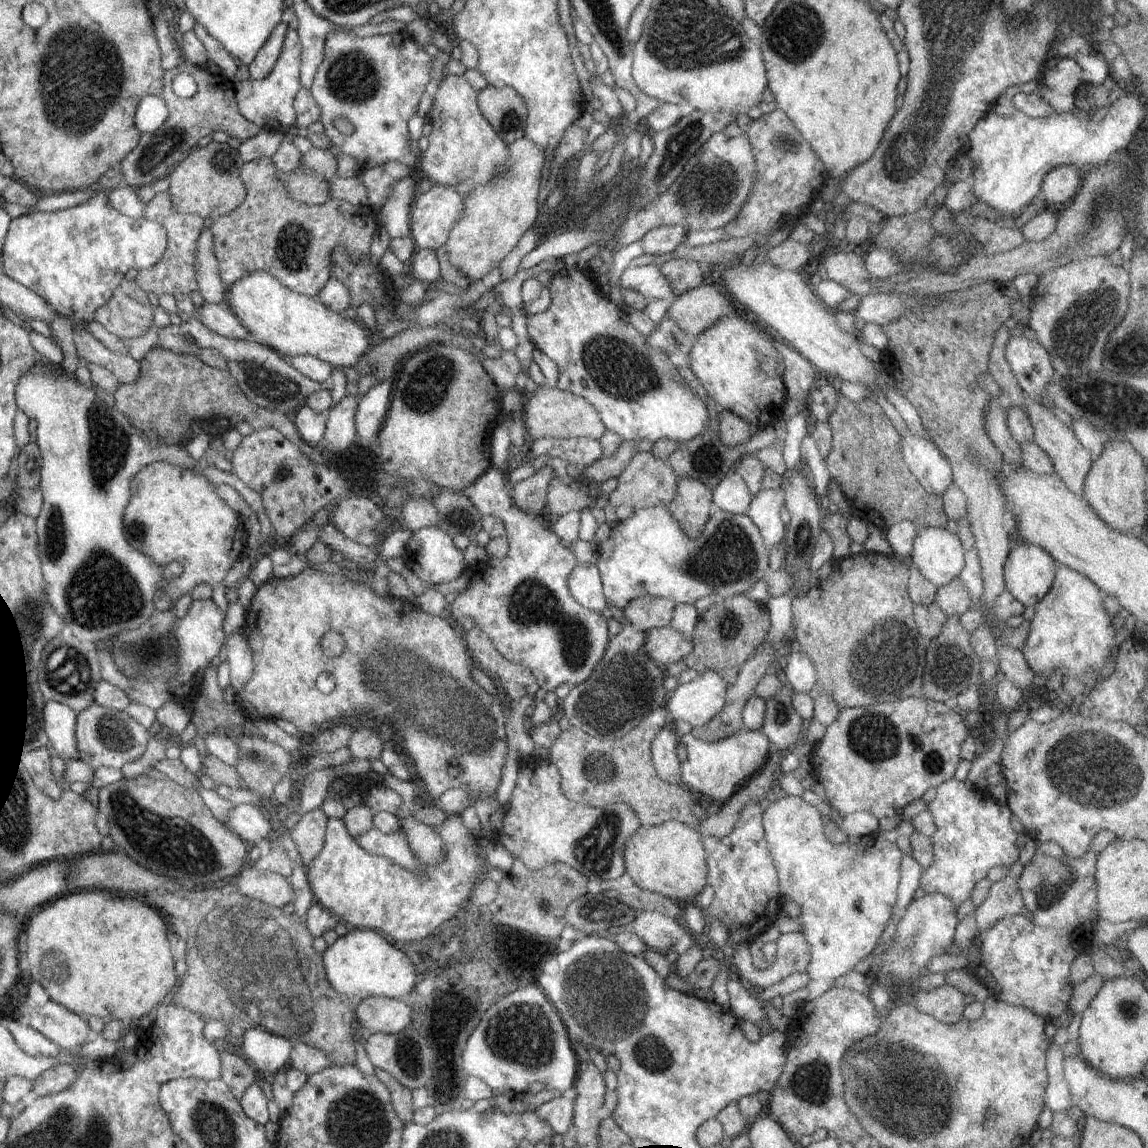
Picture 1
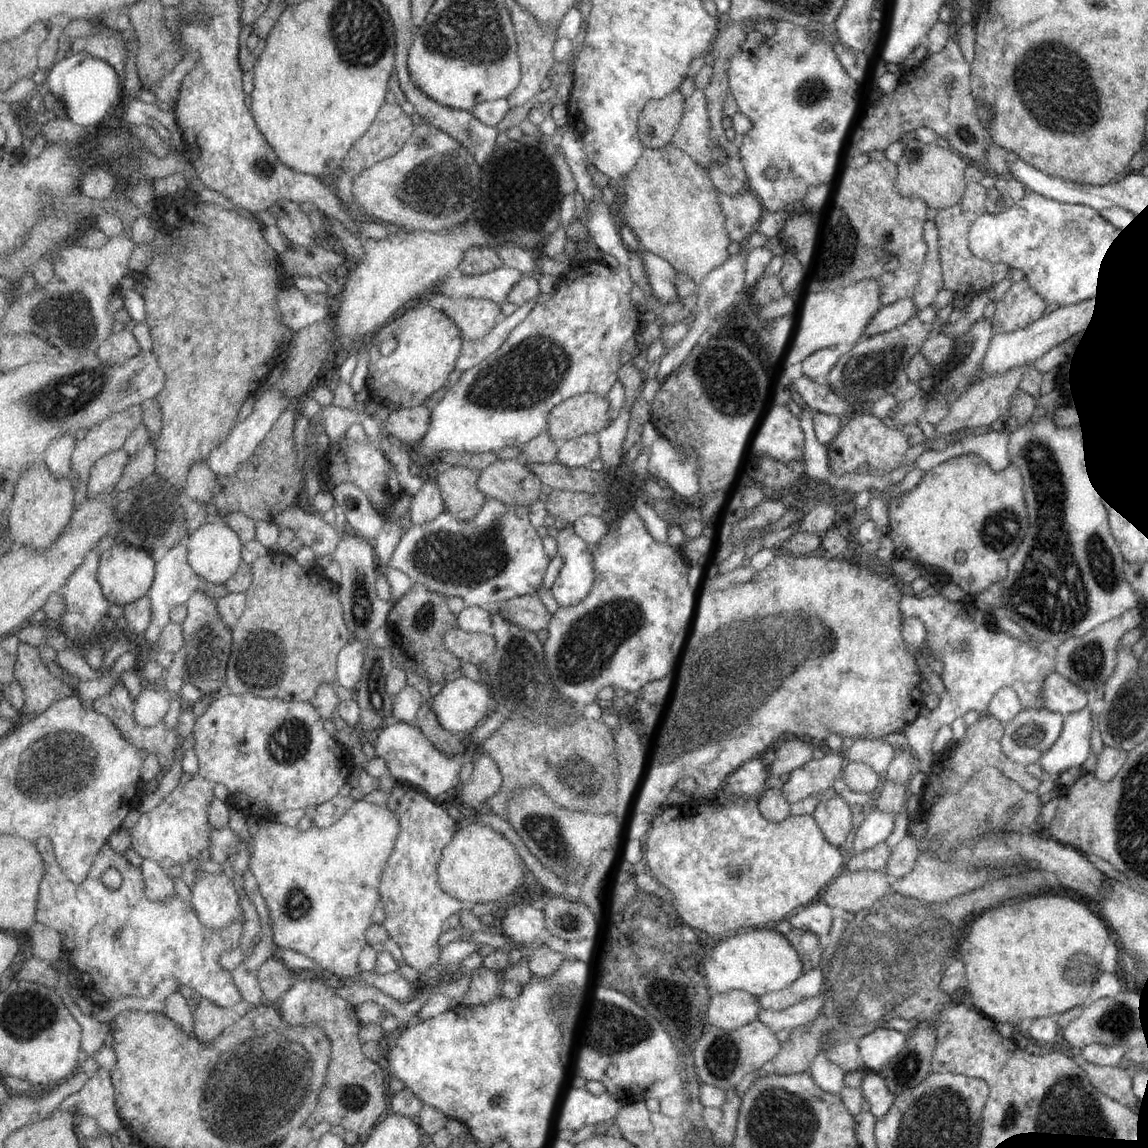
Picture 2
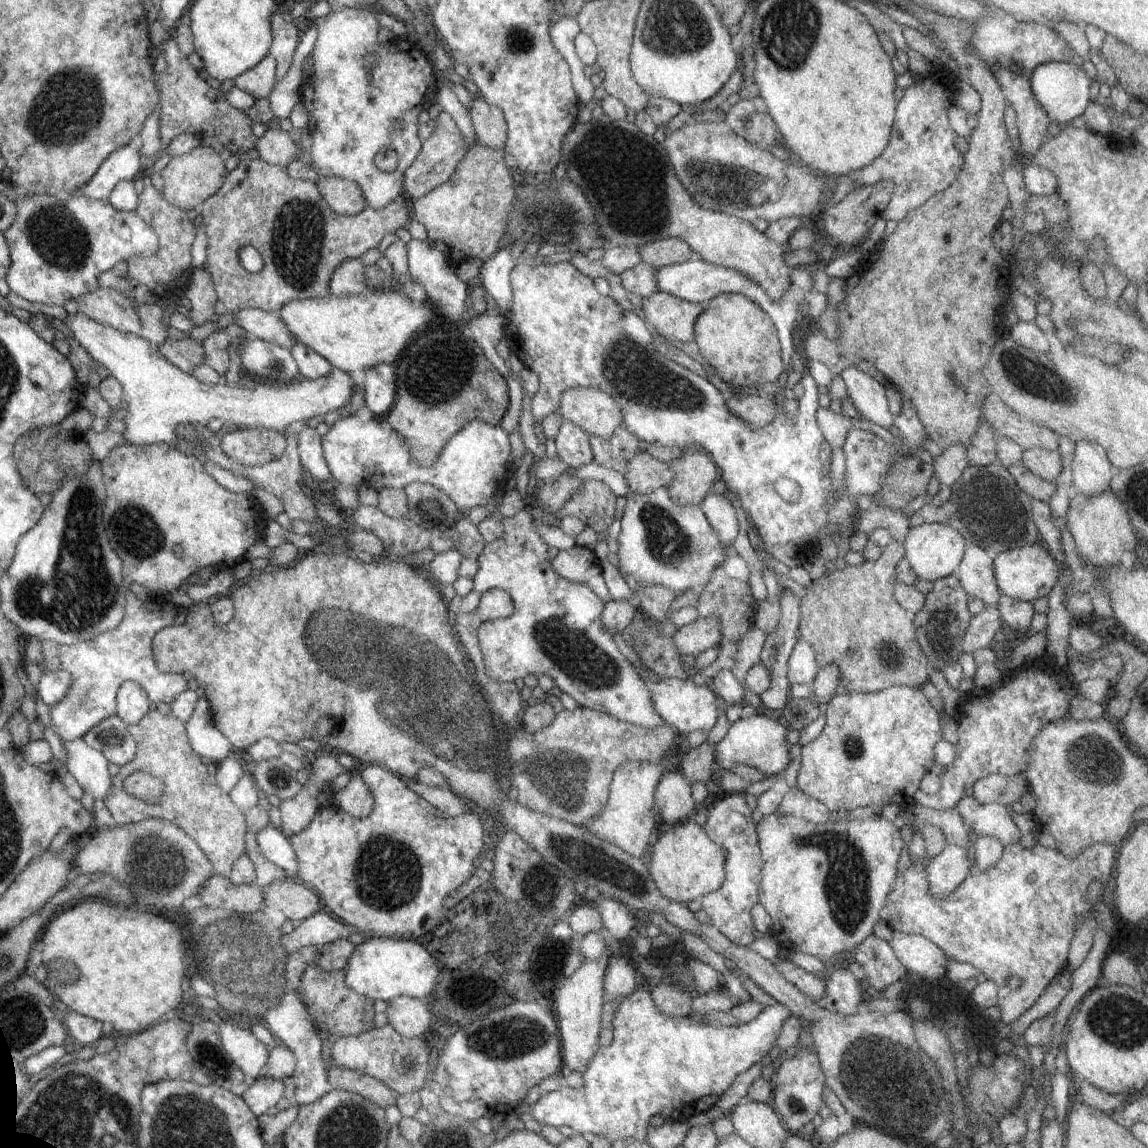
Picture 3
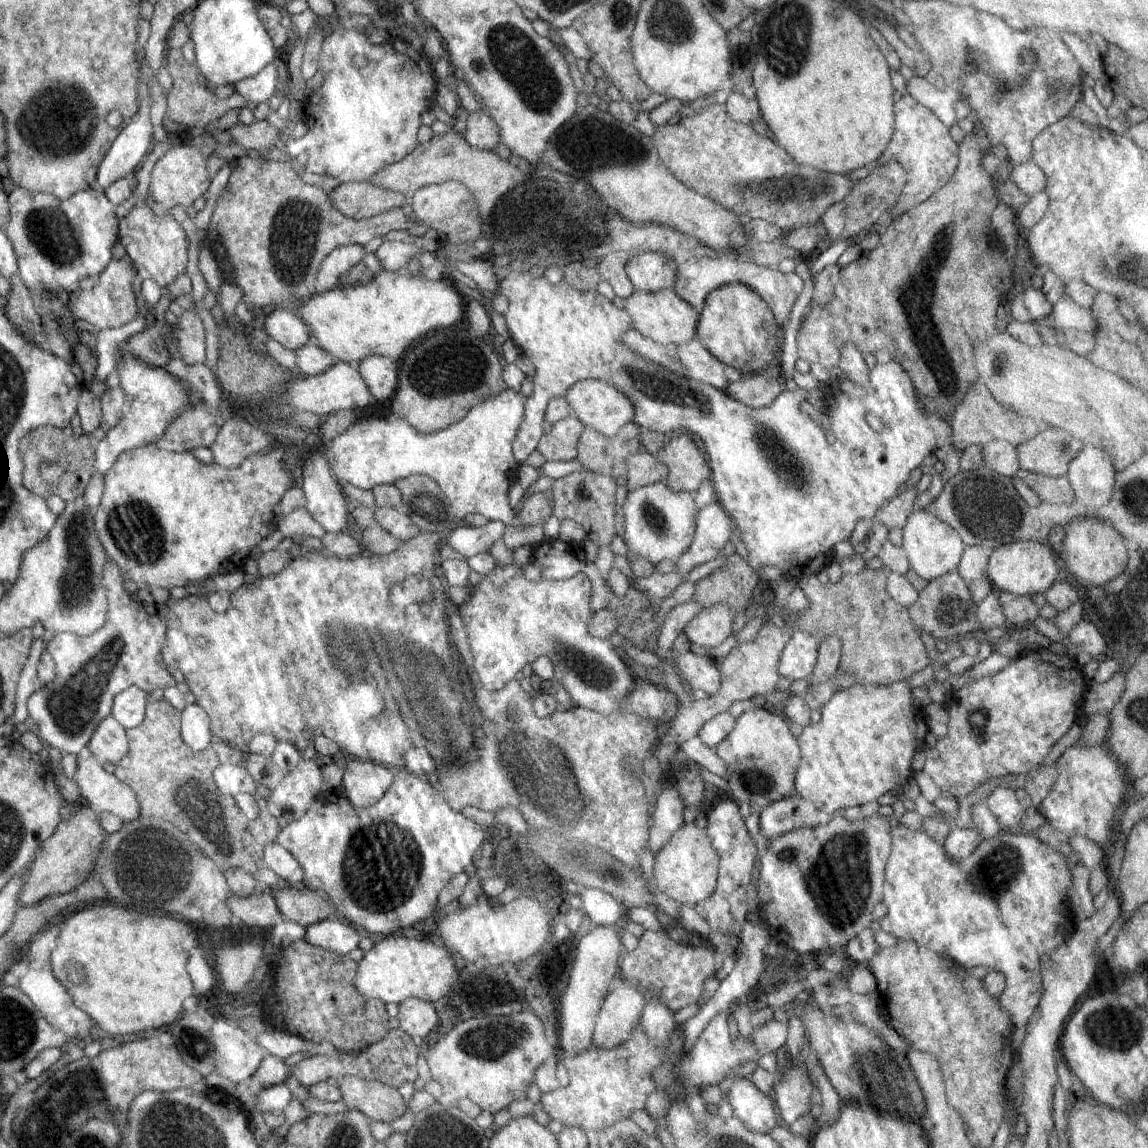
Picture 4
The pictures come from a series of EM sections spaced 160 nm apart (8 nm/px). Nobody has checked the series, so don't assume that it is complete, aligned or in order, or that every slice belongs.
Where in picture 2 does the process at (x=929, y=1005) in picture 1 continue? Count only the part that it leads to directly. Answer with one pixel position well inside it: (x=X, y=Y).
(x=209, y=1019)

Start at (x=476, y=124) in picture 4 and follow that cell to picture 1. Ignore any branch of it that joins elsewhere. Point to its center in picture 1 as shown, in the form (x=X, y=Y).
(x=504, y=107)

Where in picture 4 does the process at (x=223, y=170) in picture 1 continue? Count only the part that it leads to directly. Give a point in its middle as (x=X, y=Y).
(x=180, y=178)

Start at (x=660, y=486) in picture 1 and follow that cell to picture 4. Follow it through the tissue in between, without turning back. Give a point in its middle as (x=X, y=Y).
(x=643, y=470)

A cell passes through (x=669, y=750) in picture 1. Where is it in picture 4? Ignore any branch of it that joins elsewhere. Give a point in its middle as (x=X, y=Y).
(x=669, y=810)

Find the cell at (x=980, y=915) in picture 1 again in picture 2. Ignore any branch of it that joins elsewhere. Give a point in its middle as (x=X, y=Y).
(x=159, y=887)

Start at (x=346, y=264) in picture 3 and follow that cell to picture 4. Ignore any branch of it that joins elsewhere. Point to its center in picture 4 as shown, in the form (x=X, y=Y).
(x=339, y=262)

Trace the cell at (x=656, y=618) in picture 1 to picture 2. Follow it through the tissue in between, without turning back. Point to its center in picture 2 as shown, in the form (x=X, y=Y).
(x=527, y=612)

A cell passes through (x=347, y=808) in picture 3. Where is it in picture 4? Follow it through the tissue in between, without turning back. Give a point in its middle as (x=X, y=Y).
(x=365, y=782)

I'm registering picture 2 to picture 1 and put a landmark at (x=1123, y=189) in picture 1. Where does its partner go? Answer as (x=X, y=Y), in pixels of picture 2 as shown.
(x=25, y=189)

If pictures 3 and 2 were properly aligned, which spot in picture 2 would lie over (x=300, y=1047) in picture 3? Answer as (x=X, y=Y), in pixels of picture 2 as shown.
(x=834, y=1043)

